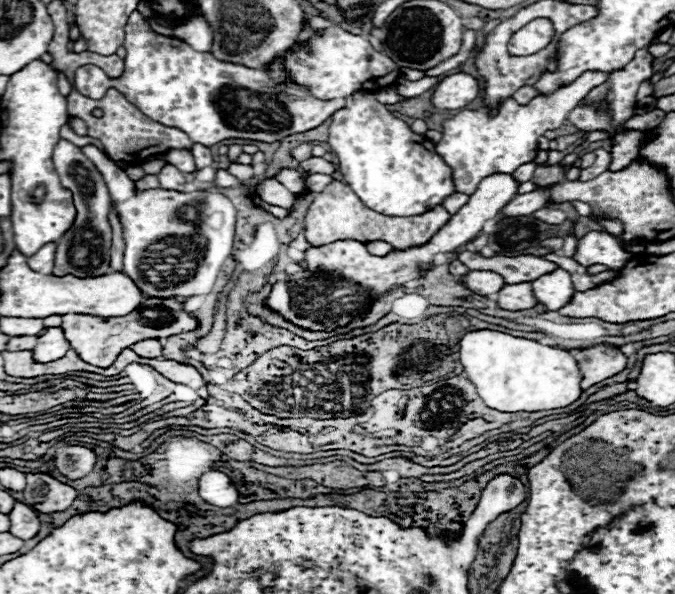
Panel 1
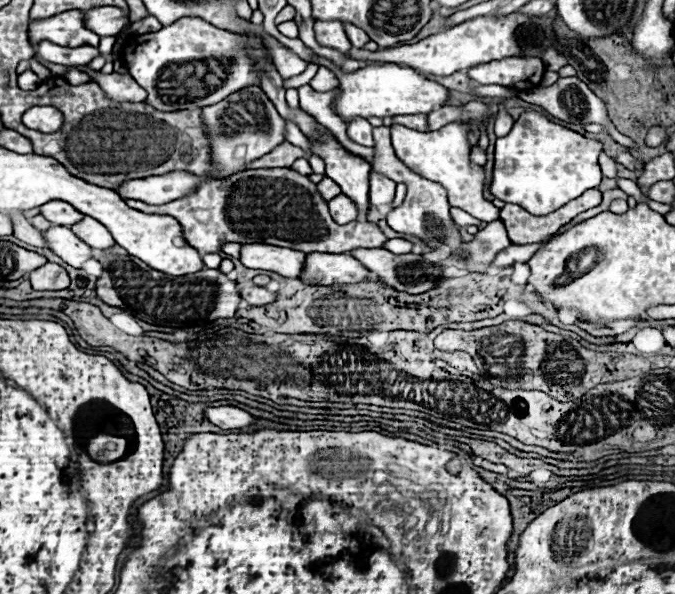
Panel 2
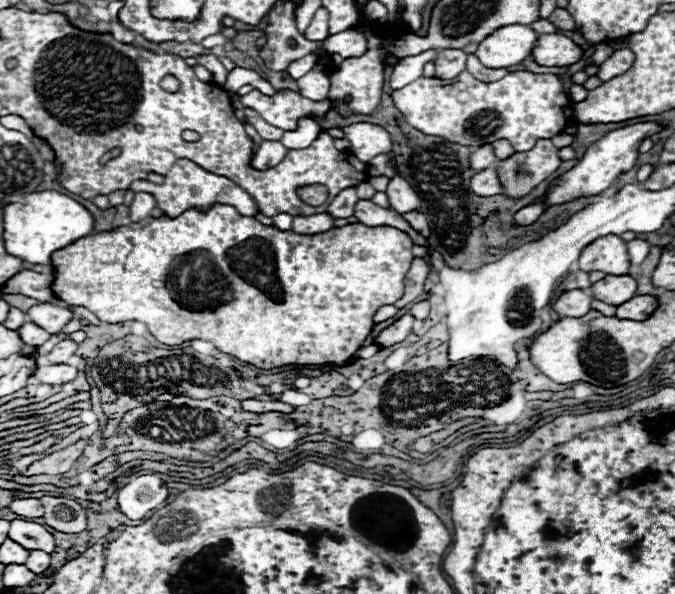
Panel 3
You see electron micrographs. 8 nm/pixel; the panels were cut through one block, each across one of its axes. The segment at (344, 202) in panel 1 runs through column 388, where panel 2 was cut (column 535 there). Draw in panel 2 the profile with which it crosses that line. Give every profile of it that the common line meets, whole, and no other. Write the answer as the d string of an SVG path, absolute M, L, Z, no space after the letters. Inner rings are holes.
M598 188L570 200L566 206L550 212L548 216L532 216L516 204L506 204L500 208L500 220L506 226L512 244L540 244L558 232L564 224L602 202L602 192Z

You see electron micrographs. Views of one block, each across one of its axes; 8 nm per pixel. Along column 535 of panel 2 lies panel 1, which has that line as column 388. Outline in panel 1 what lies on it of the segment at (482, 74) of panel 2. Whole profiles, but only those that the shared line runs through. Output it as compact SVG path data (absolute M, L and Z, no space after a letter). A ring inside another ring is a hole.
M326 28L322 32L322 36L316 36L312 40L312 48L310 52L306 50L298 50L296 54L288 54L288 70L294 78L296 84L304 86L306 90L312 92L312 96L320 98L320 100L332 100L332 98L338 98L338 96L350 96L358 90L380 90L380 88L386 88L386 86L392 86L398 78L400 78L400 68L388 58L384 56L382 52L374 50L370 46L370 42L364 38L364 36L354 36L342 28Z

